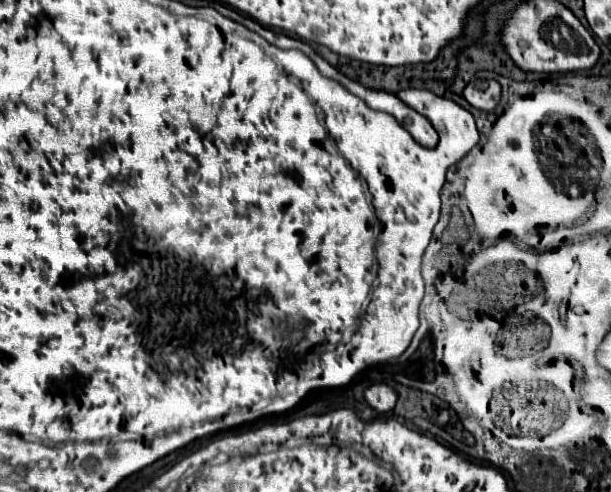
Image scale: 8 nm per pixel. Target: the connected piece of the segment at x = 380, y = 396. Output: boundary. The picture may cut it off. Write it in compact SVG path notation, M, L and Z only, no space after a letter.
M372 384L368 390L366 390L366 402L378 410L378 412L388 412L394 408L396 404L396 390L388 384Z

